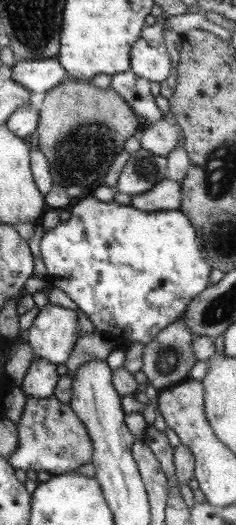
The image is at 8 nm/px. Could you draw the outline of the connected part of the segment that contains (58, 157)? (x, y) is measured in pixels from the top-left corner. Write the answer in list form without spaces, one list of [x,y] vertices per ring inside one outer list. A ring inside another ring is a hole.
[[[66,78],[45,93],[38,111],[37,139],[38,149],[46,158],[52,184],[65,189],[75,185],[84,188],[95,179],[104,177],[109,165],[121,154],[123,143],[127,137],[133,135],[139,121],[130,104],[115,92],[111,87],[105,89],[97,88],[90,82]]]

